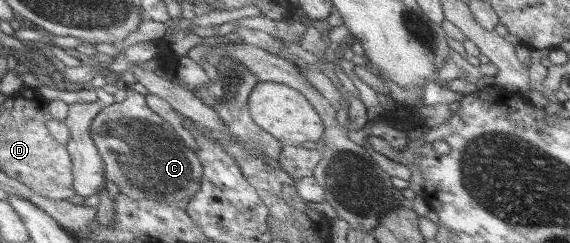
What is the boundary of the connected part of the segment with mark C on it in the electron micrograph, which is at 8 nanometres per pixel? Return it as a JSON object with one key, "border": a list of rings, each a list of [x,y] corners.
{"border":[[[127,88],[126,97],[120,101],[120,103],[113,103],[108,105],[108,107],[101,107],[100,111],[92,118],[92,123],[89,125],[88,133],[94,146],[96,147],[98,156],[100,157],[101,163],[103,164],[103,177],[112,181],[114,185],[118,188],[118,191],[122,195],[130,196],[130,199],[138,199],[144,197],[150,197],[156,200],[166,200],[166,202],[174,202],[181,200],[182,198],[189,200],[194,193],[198,191],[200,178],[202,178],[201,166],[196,158],[195,153],[187,149],[180,137],[174,133],[172,127],[168,125],[166,121],[160,118],[156,113],[154,113],[150,108],[145,105],[144,96],[135,93],[134,91]]]}

